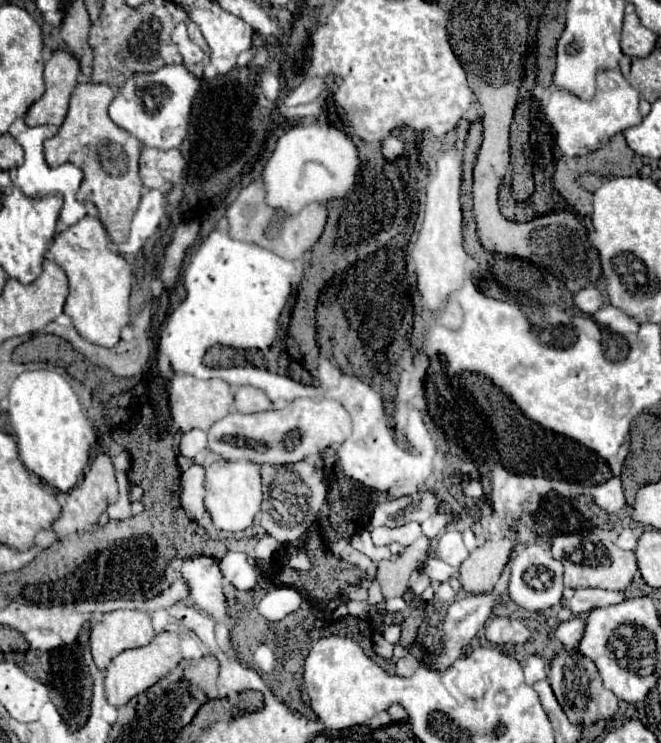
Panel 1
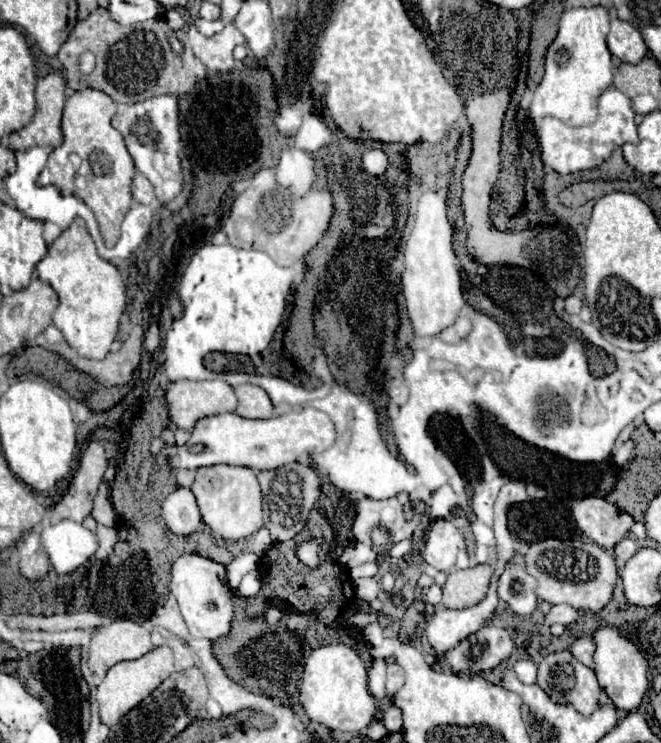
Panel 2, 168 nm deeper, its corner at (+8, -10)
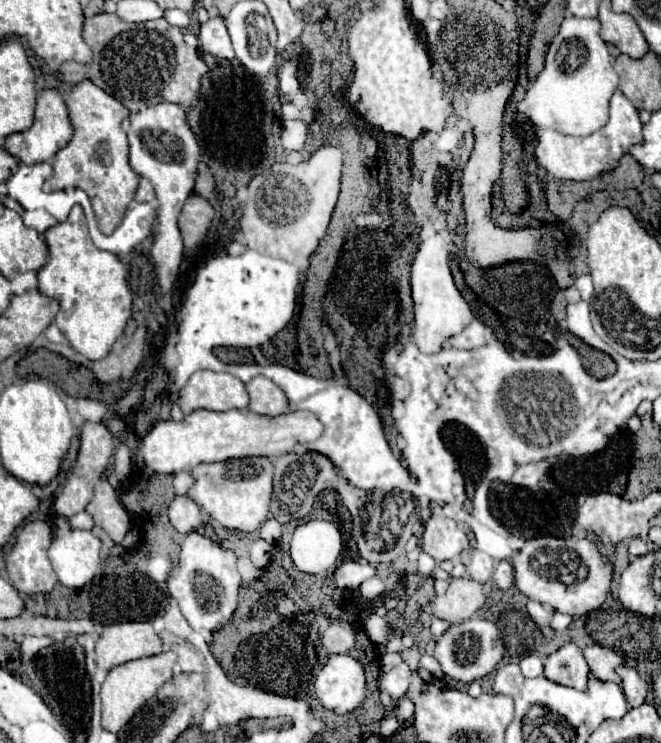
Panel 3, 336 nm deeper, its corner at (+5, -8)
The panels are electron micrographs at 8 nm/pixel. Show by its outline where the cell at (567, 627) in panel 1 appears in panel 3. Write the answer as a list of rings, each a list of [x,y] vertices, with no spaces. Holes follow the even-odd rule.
[[[592,644],[592,646],[584,648],[584,658],[586,658],[586,662],[588,662],[588,666],[596,678],[616,682],[616,684],[622,682],[622,678],[618,678],[618,674],[616,674],[616,668],[626,664],[622,654],[614,652],[612,648]]]

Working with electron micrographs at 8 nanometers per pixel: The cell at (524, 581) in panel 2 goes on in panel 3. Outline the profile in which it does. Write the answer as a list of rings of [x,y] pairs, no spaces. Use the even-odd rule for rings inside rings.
[[[498,562],[496,570],[494,570],[494,582],[500,590],[508,590],[514,586],[514,574],[512,574],[510,562]]]

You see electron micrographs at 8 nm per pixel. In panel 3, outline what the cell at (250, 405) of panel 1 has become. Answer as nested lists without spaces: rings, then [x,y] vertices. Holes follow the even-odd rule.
[[[258,376],[246,384],[246,390],[250,394],[250,410],[256,414],[266,416],[280,416],[288,408],[286,394],[268,378]]]

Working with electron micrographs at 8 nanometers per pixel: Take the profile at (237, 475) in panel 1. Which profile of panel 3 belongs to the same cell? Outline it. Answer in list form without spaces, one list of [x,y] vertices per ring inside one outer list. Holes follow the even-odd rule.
[[[232,458],[226,462],[198,464],[190,474],[194,484],[188,496],[224,528],[254,532],[268,518],[274,476],[272,458]]]

